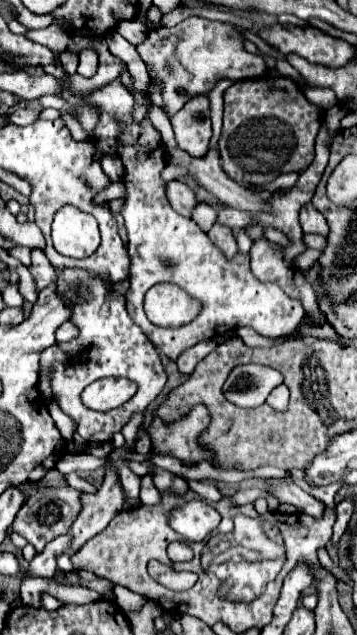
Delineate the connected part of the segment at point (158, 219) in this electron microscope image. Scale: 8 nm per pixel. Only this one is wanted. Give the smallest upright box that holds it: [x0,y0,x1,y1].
[118,102,306,360]

